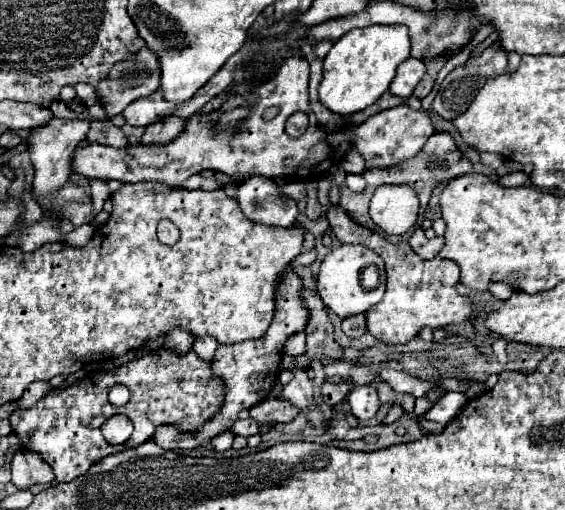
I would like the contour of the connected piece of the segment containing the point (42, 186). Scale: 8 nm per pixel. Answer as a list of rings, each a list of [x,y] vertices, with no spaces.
[[[52,118],[50,122],[30,130],[30,136],[26,140],[28,152],[30,152],[30,160],[34,164],[34,182],[32,188],[38,196],[48,196],[52,192],[58,192],[68,176],[70,176],[70,160],[72,160],[72,152],[76,150],[76,146],[86,138],[90,130],[90,122],[88,120],[62,120],[62,118]]]

